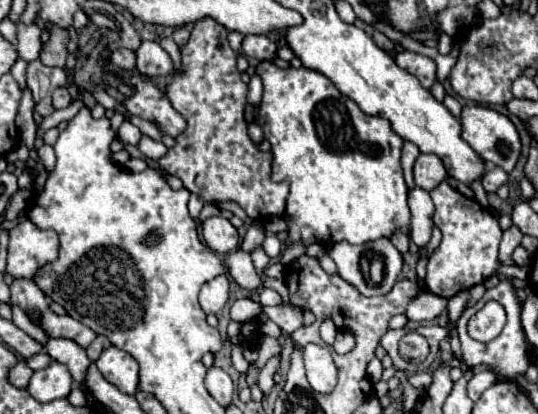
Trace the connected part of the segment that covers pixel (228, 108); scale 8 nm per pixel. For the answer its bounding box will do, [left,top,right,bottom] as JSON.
[159,17,287,219]

